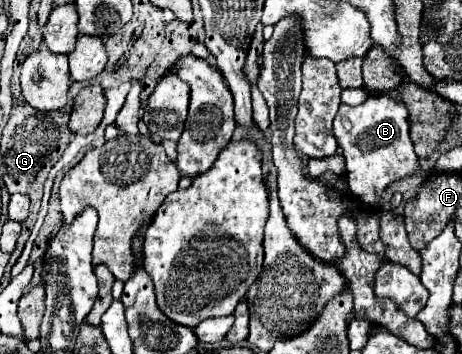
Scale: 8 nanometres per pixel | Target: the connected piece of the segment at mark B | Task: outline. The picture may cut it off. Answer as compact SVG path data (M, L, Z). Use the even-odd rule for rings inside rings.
M387 94L381 96L369 96L361 106L345 106L341 104L337 110L337 116L333 120L333 134L337 138L337 144L345 156L347 162L347 184L355 198L361 198L361 202L377 206L377 198L383 192L385 186L391 182L418 175L420 171L419 158L413 150L413 142L409 138L409 126L407 126L407 110L405 106L393 102Z

